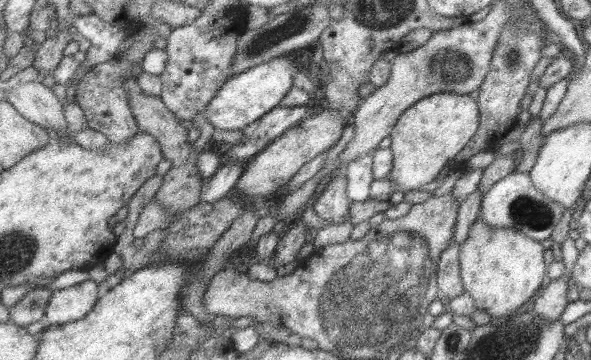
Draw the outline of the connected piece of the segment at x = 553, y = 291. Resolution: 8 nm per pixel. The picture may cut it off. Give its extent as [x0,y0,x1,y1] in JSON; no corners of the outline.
[532,273,569,323]

